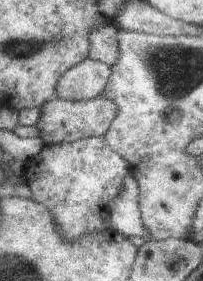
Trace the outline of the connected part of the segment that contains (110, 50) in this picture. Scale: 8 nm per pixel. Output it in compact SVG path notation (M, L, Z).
M110 21L95 27L89 33L89 48L87 58L111 66L118 57L117 27Z

